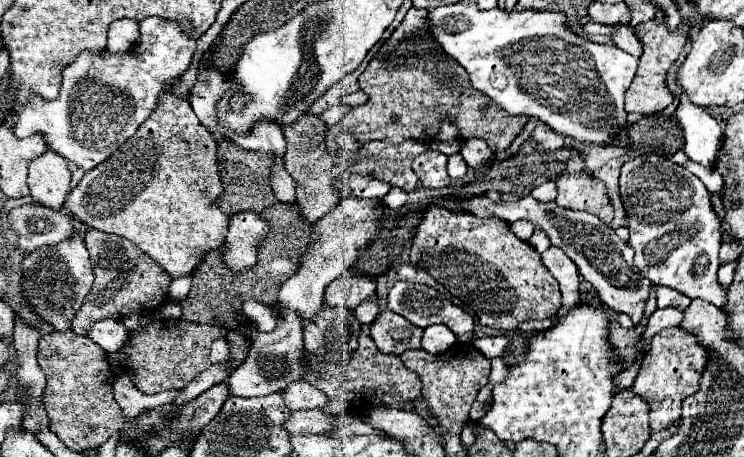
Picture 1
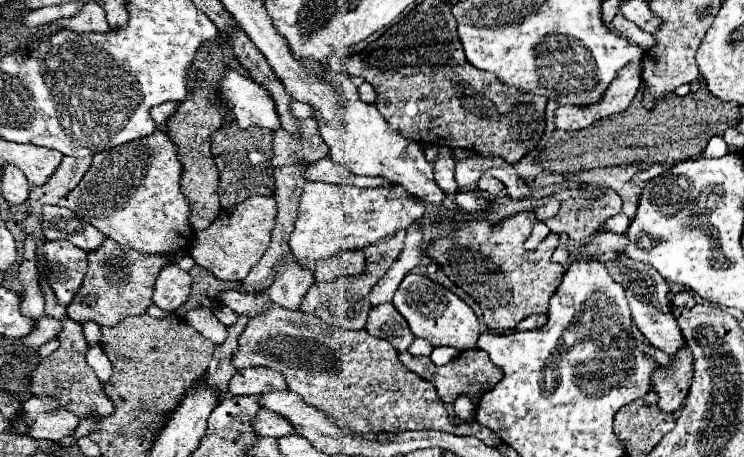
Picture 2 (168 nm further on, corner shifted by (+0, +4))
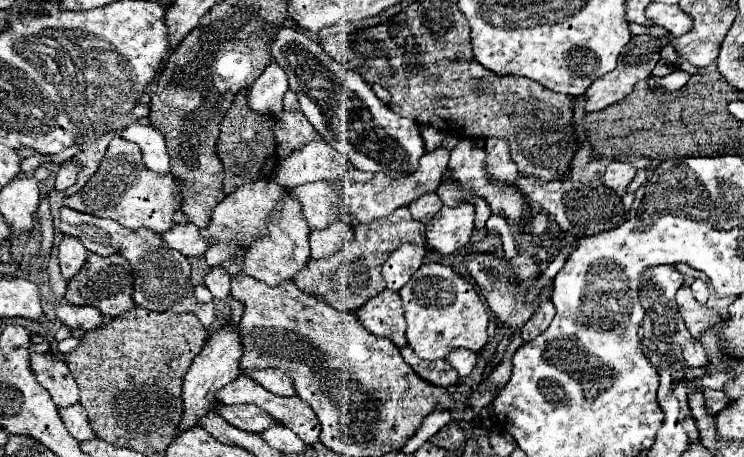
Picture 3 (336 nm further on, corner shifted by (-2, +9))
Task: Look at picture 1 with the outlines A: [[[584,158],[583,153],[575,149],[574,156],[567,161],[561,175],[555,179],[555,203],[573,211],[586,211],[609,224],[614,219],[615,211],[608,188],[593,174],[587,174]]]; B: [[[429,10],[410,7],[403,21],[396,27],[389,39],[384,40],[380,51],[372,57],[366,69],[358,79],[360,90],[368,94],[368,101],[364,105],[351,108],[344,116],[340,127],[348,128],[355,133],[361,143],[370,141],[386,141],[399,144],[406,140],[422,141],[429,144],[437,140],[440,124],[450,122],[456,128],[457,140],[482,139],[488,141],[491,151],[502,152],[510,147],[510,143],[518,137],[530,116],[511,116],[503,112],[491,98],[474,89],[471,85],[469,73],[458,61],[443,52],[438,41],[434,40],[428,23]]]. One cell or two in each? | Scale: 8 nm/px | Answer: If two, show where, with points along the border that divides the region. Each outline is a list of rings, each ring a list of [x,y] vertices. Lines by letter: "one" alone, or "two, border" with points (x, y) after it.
A: one
B: one

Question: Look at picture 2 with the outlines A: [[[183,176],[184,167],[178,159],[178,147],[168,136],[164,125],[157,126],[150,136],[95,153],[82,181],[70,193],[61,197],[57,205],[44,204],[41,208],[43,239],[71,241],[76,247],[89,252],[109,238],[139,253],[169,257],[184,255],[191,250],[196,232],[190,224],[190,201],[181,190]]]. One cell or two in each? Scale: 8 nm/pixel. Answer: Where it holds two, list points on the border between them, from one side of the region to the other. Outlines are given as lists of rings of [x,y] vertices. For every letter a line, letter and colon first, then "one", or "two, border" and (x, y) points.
A: two, border (57, 205), (70, 208), (78, 216), (95, 226), (106, 237)

